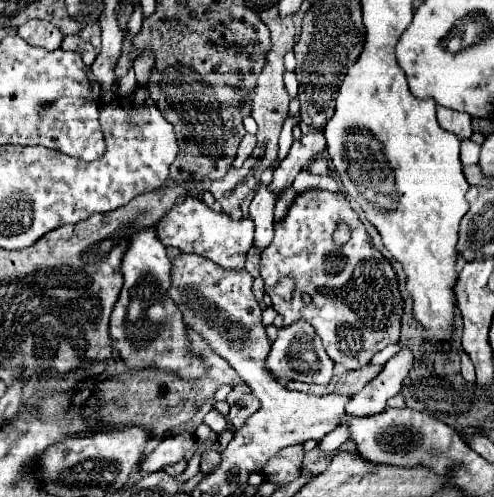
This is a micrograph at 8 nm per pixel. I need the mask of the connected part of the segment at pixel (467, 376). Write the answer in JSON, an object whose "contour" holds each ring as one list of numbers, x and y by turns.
{"contour":[[460,351,460,359,462,359,462,377,464,377,464,381,466,383,474,383,474,365,470,363,470,357,464,353,464,351]]}

